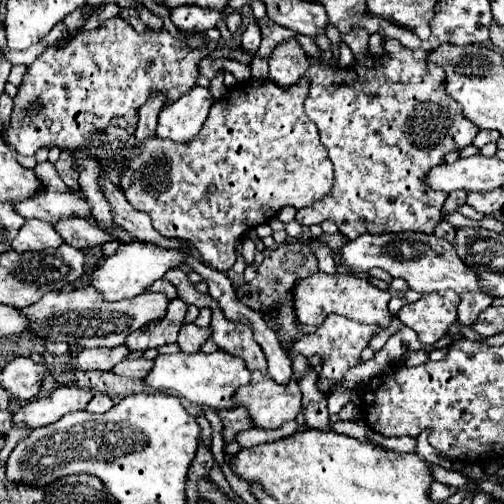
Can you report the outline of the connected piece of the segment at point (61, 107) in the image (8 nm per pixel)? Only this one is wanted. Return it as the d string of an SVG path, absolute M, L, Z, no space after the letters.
M113 16L97 30L65 38L57 48L47 48L27 70L19 94L13 98L13 114L7 128L7 144L23 154L33 156L39 148L59 146L61 150L81 150L97 160L111 160L129 146L129 138L137 128L137 112L147 102L149 94L159 90L167 96L167 104L177 100L183 92L195 86L199 76L197 62L209 56L217 48L217 42L207 40L205 46L189 48L181 40L175 40L167 30L163 32L135 32L123 18Z

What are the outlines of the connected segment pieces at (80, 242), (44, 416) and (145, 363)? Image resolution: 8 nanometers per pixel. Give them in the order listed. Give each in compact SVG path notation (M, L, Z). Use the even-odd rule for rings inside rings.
M63 220L63 224L55 224L55 230L63 236L69 246L75 246L79 250L89 250L113 240L121 240L119 236L109 234L105 228L87 220Z
M61 386L49 392L47 396L41 396L37 400L31 400L29 404L21 406L15 414L13 420L15 424L25 424L31 428L39 426L49 426L63 418L69 412L75 410L85 410L89 400L93 398L91 390L75 388L75 386Z
M135 358L135 360L119 362L111 372L119 376L127 376L127 378L145 378L149 374L149 368L153 368L153 360Z

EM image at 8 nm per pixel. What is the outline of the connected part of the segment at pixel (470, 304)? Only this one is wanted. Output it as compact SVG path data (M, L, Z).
M471 292L471 294L467 294L467 296L461 296L459 322L461 322L463 326L471 328L471 326L477 322L479 314L481 314L485 308L491 306L491 302L493 302L493 300L491 300L489 296L479 296L479 294L475 294L475 292Z

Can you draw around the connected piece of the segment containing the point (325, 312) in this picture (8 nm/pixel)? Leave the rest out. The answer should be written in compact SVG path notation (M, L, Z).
M317 272L315 276L309 276L307 280L299 280L295 286L295 312L297 320L301 324L311 324L311 326L321 326L329 314L343 314L347 318L359 320L363 324L379 326L375 334L381 330L389 328L393 314L389 312L387 304L391 300L391 294L379 288L373 288L367 278L357 278L351 274L325 274Z

